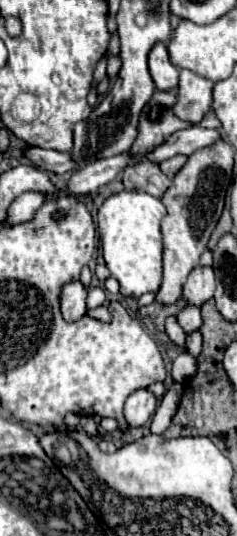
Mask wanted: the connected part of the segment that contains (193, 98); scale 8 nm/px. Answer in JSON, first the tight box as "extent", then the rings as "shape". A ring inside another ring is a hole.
{"extent":[173,69,215,123],"shape":[[[181,69],[177,105],[173,109],[175,115],[179,119],[199,123],[213,103],[213,85],[215,85],[213,81],[189,69]]]}

